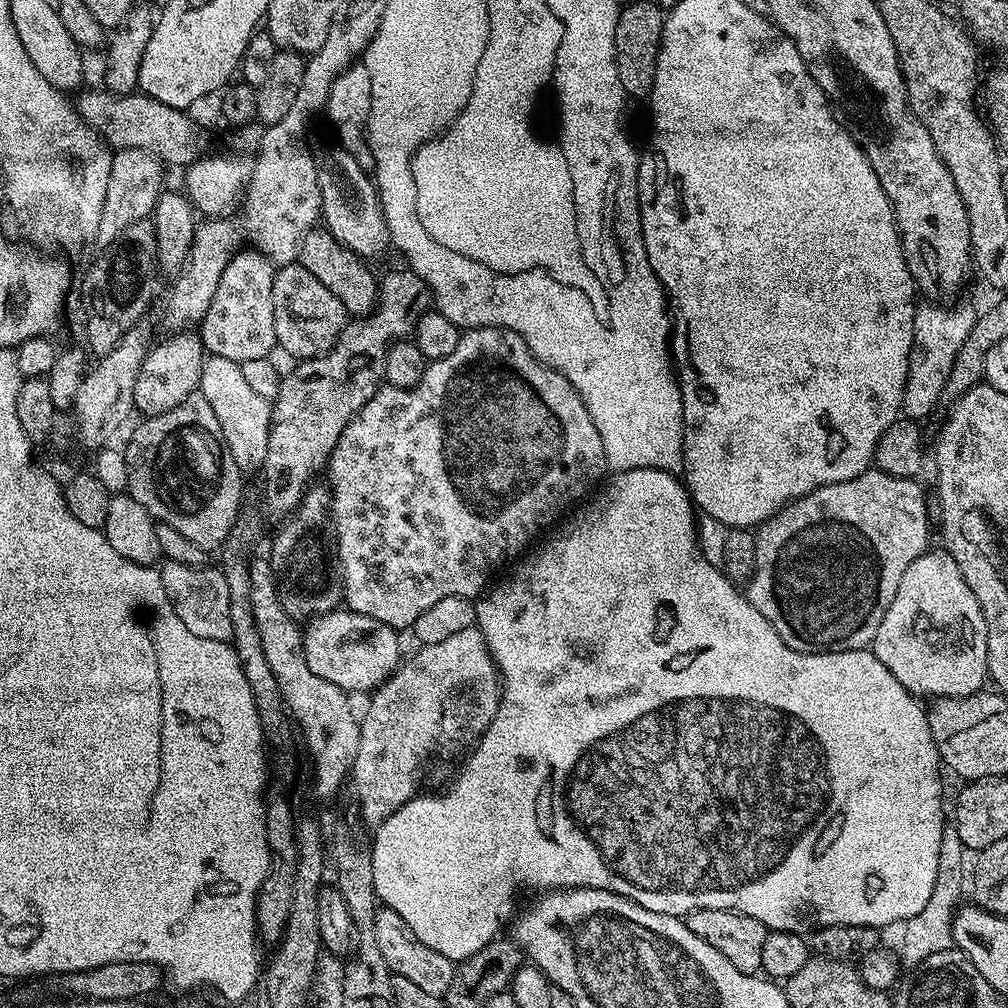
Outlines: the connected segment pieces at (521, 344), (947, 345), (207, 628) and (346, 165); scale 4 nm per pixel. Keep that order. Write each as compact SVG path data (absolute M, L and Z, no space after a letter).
M503 328L467 329L461 335L458 346L454 346L453 352L446 354L446 358L425 363L422 378L414 387L399 388L390 383L380 387L374 398L370 398L370 402L366 402L366 406L354 414L346 430L342 430L326 461L326 484L330 489L330 528L336 531L334 560L340 563L338 580L342 585L342 600L347 611L366 614L366 618L374 618L397 630L408 630L418 614L423 614L442 598L479 597L489 587L488 579L492 571L502 567L511 556L518 555L559 512L567 513L567 508L575 500L583 501L605 479L607 468L602 438L598 438L598 430L594 430L594 422L578 390L562 373L547 368L542 361L537 360L526 342L514 332Z
M920 302L916 305L916 313L914 314L914 342L912 343L912 353L910 354L910 366L908 367L908 377L906 378L906 390L904 391L904 406L902 409L903 415L907 417L907 419L914 420L917 422L923 421L923 416L928 416L931 414L932 411L936 408L936 403L939 405L941 403L943 394L944 394L944 387L946 386L946 378L950 378L950 370L954 370L954 358L958 358L958 350L962 350L962 344L966 342L966 338L970 334L970 330L974 330L974 322L976 321L976 317L978 315L977 309L972 309L968 304L960 304L957 308L948 308L952 306L945 306L943 303L940 302Z
M167 561L159 569L162 586L166 590L166 598L174 606L178 618L190 630L190 634L198 634L198 638L231 641L232 627L230 626L230 589L226 587L226 578L219 567L186 566L182 562Z
M333 147L333 152L328 152L318 160L318 190L320 191L320 215L323 227L335 238L342 246L350 249L354 255L363 258L365 261L372 262L375 256L383 254L390 248L390 237L388 227L384 221L384 210L380 206L380 198L376 191L373 177L343 148Z

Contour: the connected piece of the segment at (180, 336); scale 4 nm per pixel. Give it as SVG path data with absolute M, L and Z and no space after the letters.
M192 330L177 331L157 348L155 345L142 362L142 370L138 370L138 382L134 382L132 403L135 411L147 418L166 414L166 410L174 410L178 402L186 402L186 398L199 389L205 359L204 343Z

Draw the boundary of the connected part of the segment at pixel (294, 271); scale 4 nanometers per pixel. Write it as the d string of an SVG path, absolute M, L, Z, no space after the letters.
M300 263L285 264L274 278L274 334L279 351L293 356L293 361L312 360L336 345L346 323L342 302L310 274Z

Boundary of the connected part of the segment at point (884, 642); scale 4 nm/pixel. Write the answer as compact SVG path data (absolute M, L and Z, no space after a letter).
M947 550L939 551L923 552L921 556L914 558L914 562L910 562L906 574L902 574L898 594L894 594L894 602L890 602L890 610L886 610L886 618L882 618L882 626L878 626L876 637L872 639L870 651L917 698L973 696L985 687L988 676L986 618L974 590L970 590L966 578L962 576L962 570L958 570L958 562L954 562Z

